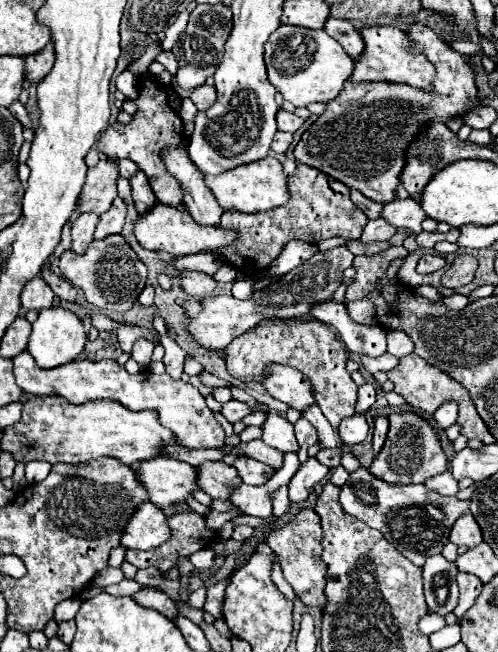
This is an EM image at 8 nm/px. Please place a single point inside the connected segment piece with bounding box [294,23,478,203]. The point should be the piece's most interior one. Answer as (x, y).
(360, 138)

